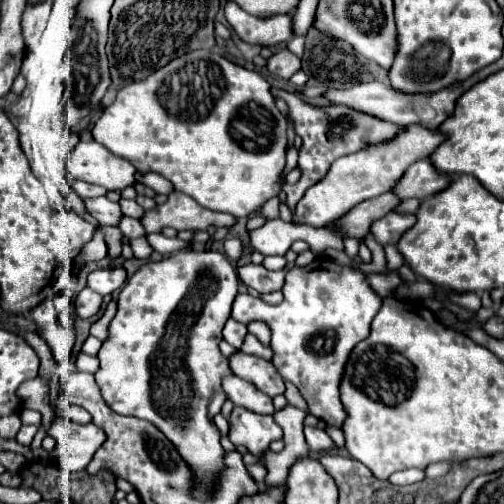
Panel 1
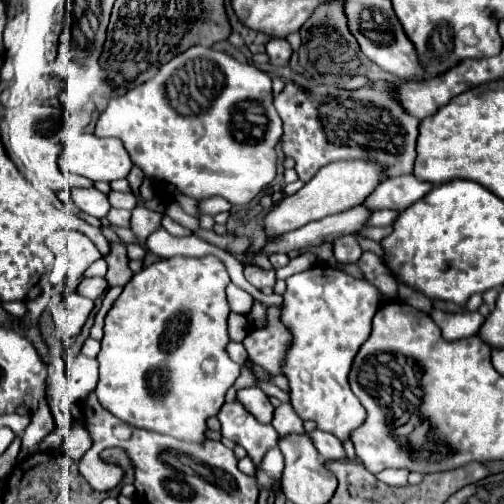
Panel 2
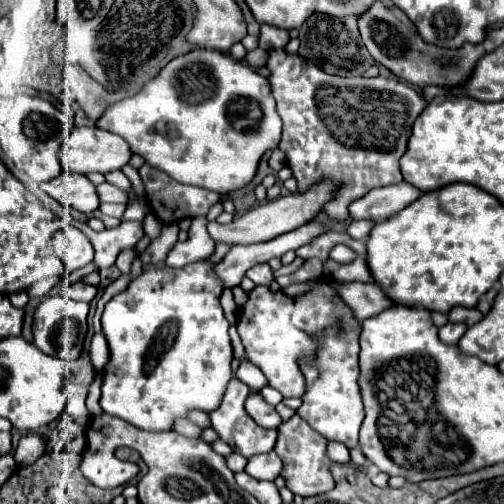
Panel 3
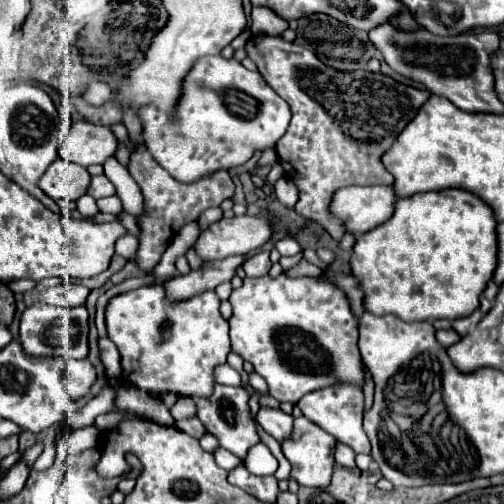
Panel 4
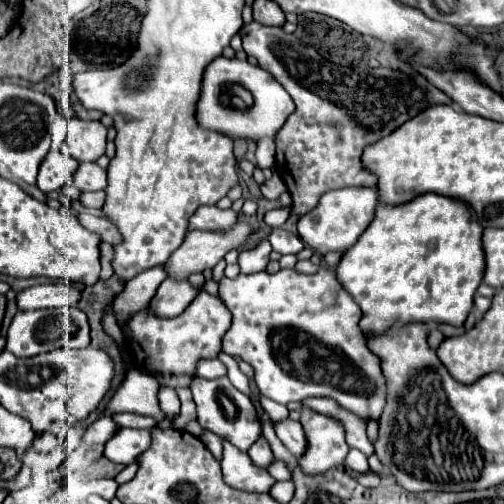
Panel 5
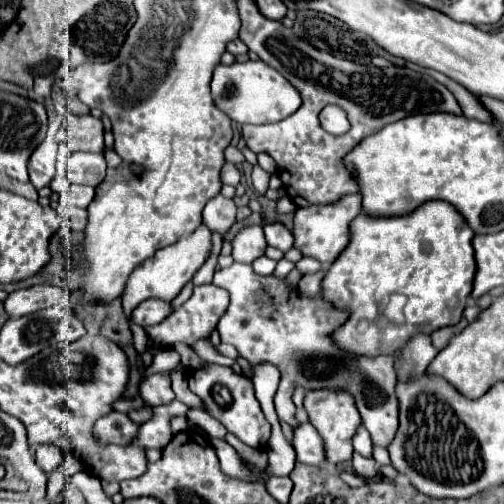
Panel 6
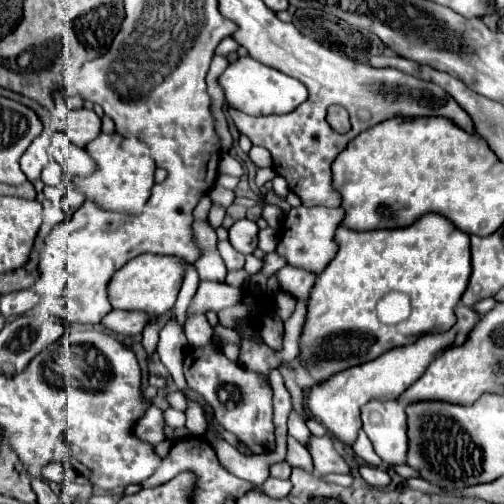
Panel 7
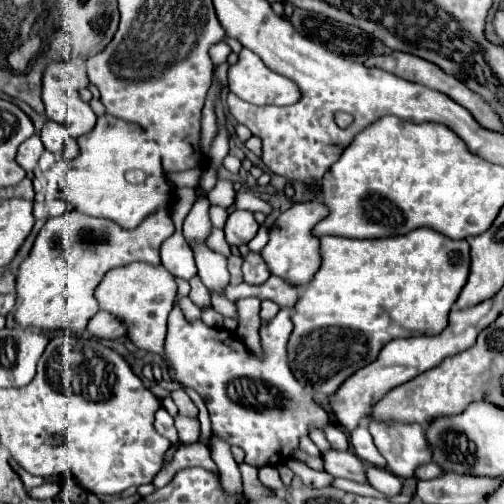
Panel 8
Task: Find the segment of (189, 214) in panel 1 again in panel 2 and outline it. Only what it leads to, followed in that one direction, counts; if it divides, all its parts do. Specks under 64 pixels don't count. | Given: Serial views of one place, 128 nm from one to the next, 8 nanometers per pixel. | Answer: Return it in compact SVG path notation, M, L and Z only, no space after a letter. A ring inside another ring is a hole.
M212 196L208 200L202 200L200 202L200 212L202 214L218 214L218 212L224 212L224 210L230 210L232 204L228 200L222 200L220 196ZM134 208L132 210L132 220L130 220L130 230L134 232L136 240L140 244L146 242L146 238L160 226L160 220L162 220L162 214L160 212L152 212L148 208Z

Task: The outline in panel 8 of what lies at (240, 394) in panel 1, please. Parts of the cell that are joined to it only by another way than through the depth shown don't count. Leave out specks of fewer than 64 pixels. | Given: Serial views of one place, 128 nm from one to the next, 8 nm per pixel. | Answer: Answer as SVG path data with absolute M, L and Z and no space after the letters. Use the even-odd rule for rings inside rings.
M330 450L322 458L324 458L324 468L326 468L328 474L332 474L336 478L348 478L348 480L354 480L354 482L368 484L366 466L352 450L348 450L348 452Z

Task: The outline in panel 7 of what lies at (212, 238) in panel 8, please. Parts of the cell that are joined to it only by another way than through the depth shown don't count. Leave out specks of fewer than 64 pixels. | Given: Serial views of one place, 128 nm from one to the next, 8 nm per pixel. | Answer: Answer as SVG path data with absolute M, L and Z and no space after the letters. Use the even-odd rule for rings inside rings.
M220 240L218 242L218 250L220 250L220 256L224 258L224 264L228 270L234 270L234 268L242 268L244 266L244 254L236 252L228 240Z

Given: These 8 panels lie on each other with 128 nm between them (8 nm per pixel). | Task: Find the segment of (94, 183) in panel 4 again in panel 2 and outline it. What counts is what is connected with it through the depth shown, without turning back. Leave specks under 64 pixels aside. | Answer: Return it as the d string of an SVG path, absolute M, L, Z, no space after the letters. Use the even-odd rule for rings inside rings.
M110 190L108 200L110 200L112 208L126 208L126 210L132 210L132 208L136 206L136 196L134 196L132 192L116 192L116 190Z

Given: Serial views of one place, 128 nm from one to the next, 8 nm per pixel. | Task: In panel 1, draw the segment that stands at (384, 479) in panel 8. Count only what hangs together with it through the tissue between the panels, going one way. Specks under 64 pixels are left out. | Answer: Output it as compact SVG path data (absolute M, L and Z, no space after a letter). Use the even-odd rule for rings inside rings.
M306 426L306 428L304 428L304 436L306 436L306 442L308 442L308 446L310 446L310 452L314 452L314 454L334 450L334 442L332 442L332 438L326 434L326 430Z

